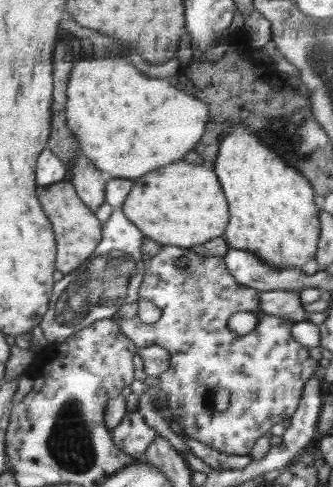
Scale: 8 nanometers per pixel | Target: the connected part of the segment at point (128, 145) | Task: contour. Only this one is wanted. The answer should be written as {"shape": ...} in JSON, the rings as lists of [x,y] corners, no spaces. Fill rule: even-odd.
{"shape":[[[114,57],[114,59],[79,59],[78,62],[73,62],[73,65],[66,89],[68,100],[66,102],[65,113],[68,129],[70,129],[74,137],[76,137],[80,150],[84,153],[85,157],[90,160],[94,168],[104,173],[106,178],[130,179],[134,181],[143,175],[149,174],[152,169],[158,169],[158,167],[162,167],[162,165],[171,165],[174,161],[178,162],[178,159],[182,159],[182,157],[198,143],[198,139],[201,141],[202,134],[205,133],[209,121],[209,111],[206,103],[202,103],[202,101],[198,101],[198,99],[182,93],[180,89],[172,87],[170,83],[166,83],[166,81],[162,81],[162,79],[142,75],[132,63],[126,63],[124,59],[118,59],[118,57]]]}

